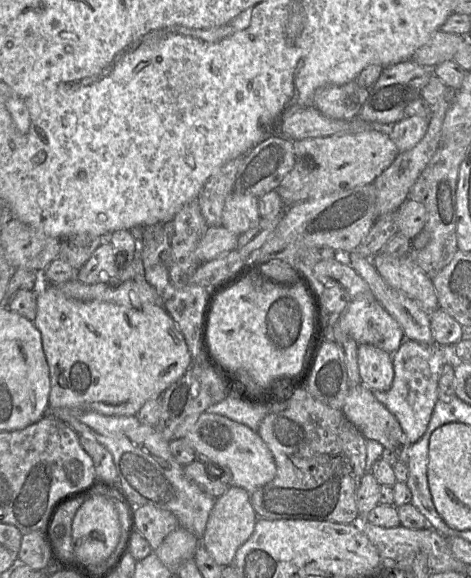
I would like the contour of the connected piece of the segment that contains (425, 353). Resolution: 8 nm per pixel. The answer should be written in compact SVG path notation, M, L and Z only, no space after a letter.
M404 339L399 349L392 354L394 379L388 391L373 391L376 399L398 420L410 443L418 441L425 433L434 406L439 399L438 379L442 367L453 360L454 346L423 345Z

